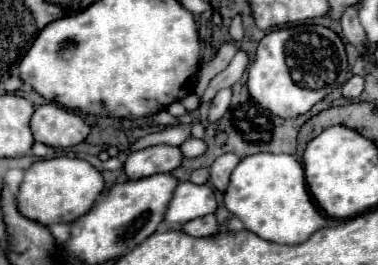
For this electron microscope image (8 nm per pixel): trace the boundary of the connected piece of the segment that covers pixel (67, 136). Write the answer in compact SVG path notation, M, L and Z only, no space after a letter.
M45 103L35 109L31 117L31 131L35 141L65 149L81 143L89 135L89 125L79 115L55 103Z

